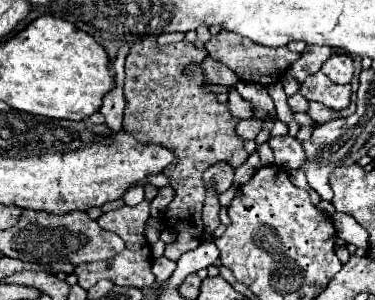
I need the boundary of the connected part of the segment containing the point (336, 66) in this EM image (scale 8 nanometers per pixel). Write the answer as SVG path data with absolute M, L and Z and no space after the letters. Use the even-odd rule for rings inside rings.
M346 53L332 55L322 65L322 73L326 73L328 79L334 81L334 83L350 83L350 79L354 75L354 61Z

